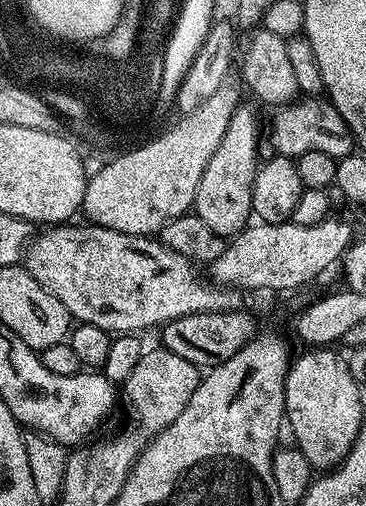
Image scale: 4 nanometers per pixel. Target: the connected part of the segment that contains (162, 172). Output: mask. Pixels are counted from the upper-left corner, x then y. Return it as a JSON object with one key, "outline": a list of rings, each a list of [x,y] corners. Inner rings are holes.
{"outline":[[[226,83],[201,103],[200,112],[174,129],[164,141],[117,161],[112,168],[101,165],[98,173],[86,180],[81,209],[93,220],[90,222],[94,226],[149,235],[154,232],[155,225],[160,226],[170,217],[190,212],[189,198],[195,199],[197,194],[193,186],[199,187],[203,171],[211,155],[215,155],[215,147],[219,147],[227,123],[231,123],[238,107],[237,89],[232,83]]]}

